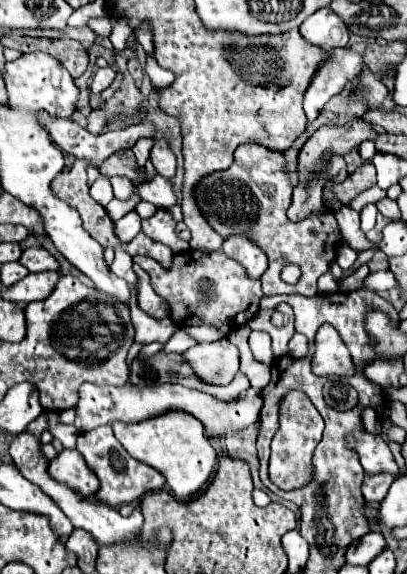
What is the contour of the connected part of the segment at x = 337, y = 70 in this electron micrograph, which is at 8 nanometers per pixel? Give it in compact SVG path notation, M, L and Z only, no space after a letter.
M348 47L332 49L330 53L330 59L320 67L304 95L304 111L308 115L308 123L312 123L318 117L328 99L338 95L344 89L344 85L358 77L362 71L360 53Z

